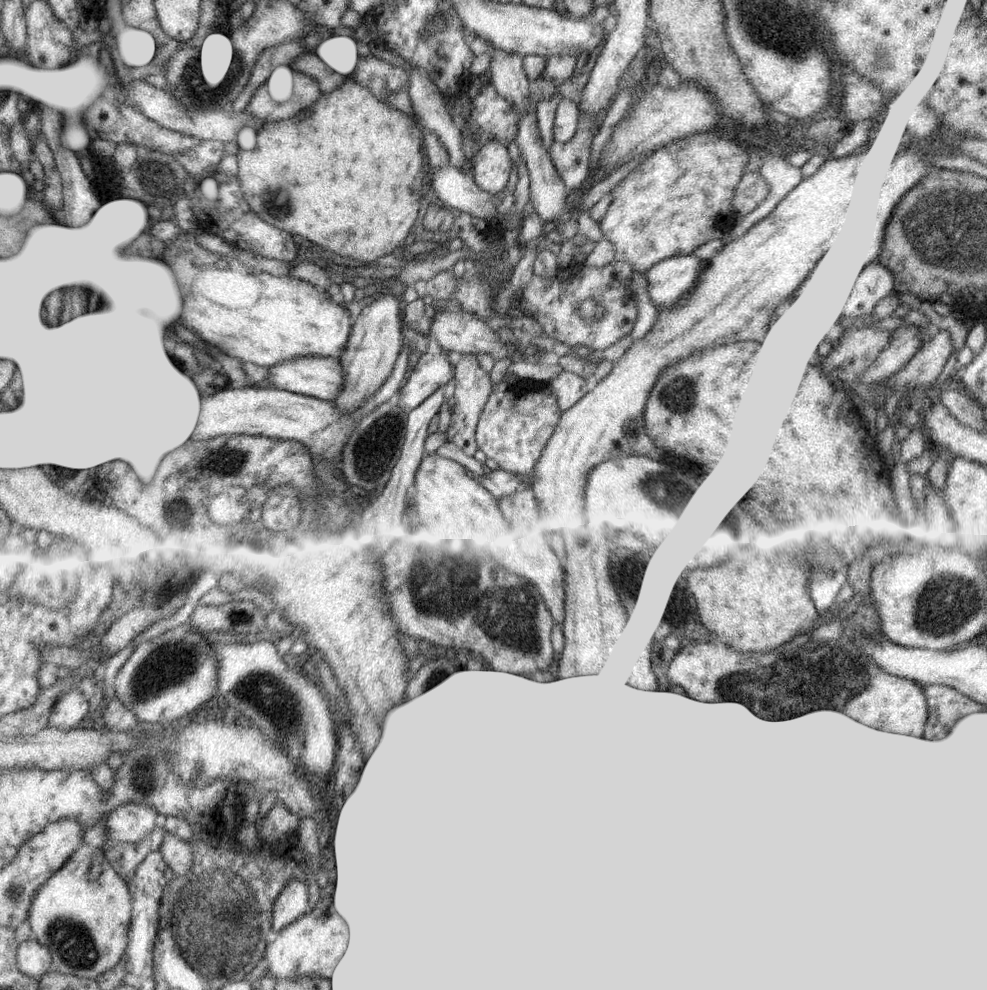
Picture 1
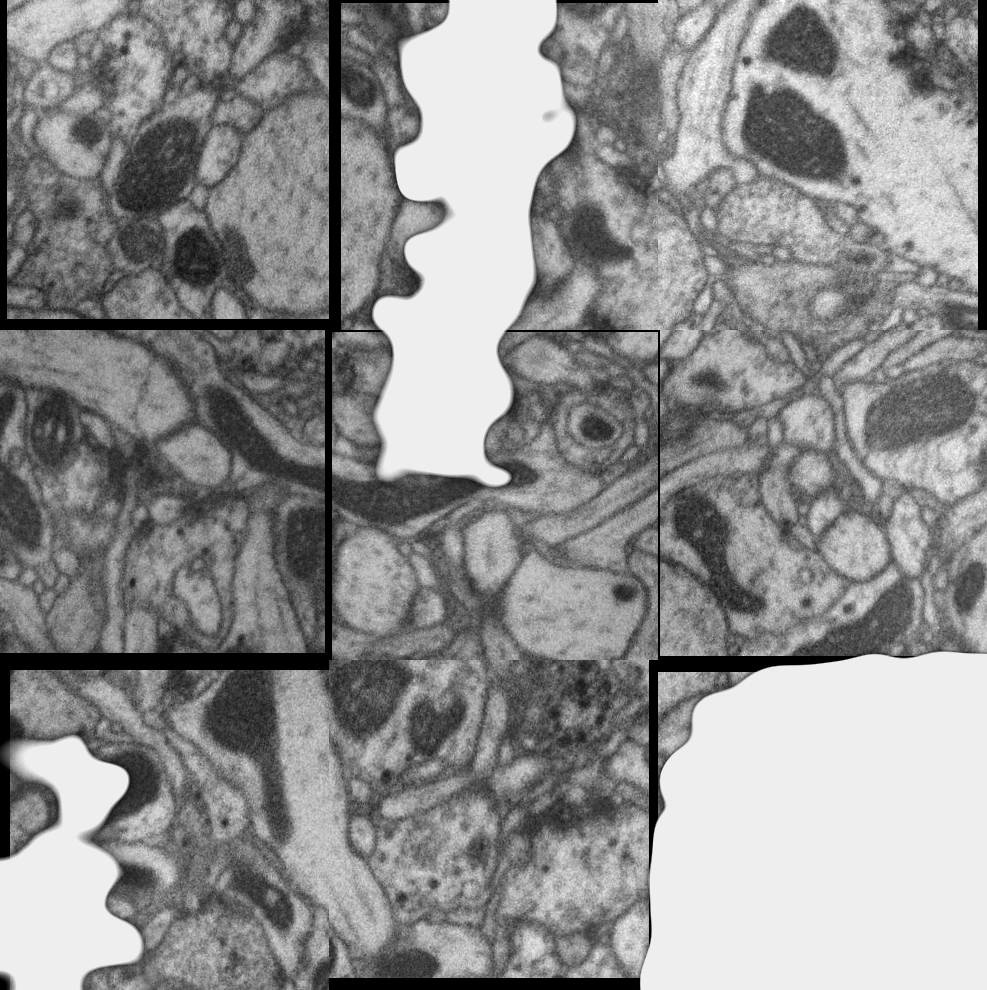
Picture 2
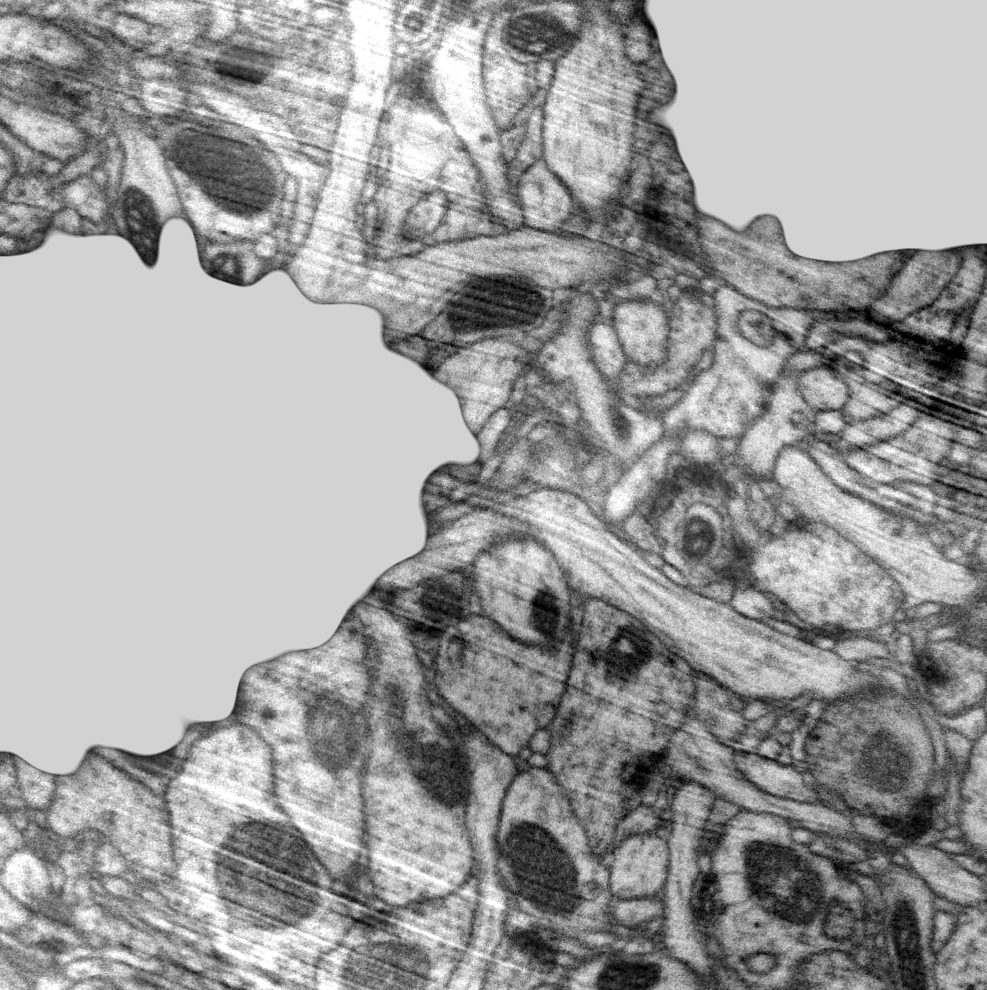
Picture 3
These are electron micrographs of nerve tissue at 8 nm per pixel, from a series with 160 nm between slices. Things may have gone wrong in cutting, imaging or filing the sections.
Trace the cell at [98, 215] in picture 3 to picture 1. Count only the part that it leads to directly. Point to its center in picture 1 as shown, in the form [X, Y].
[127, 824]

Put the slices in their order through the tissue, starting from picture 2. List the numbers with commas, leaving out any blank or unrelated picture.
2, 3, 1

